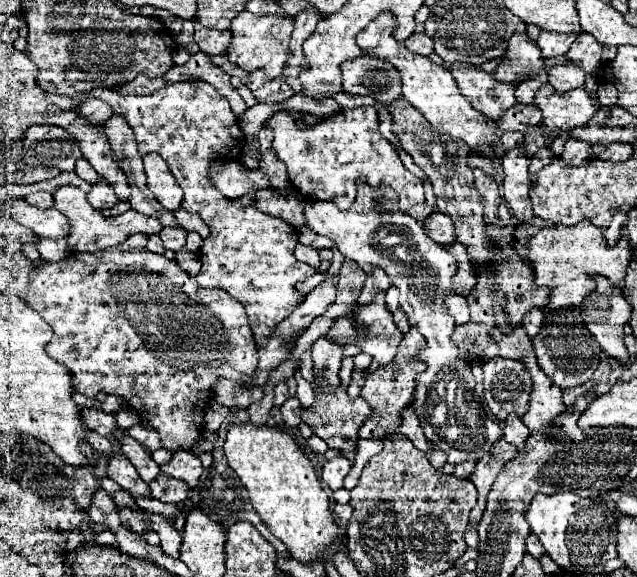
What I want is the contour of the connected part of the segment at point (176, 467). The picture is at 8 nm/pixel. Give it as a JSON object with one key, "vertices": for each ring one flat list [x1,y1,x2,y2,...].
{"vertices":[[177,451,171,457,169,463,161,465,161,471,169,473,175,479,185,481,193,489,199,483,199,477,203,473,203,465,201,465,201,461,197,459,195,453,191,453,191,451]]}

